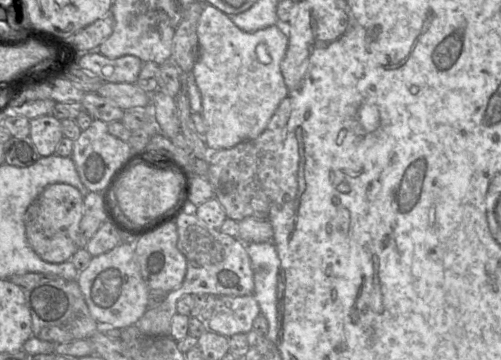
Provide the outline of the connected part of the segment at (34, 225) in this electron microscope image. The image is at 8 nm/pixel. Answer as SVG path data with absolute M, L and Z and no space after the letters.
M54 183L43 189L37 201L37 215L30 222L26 222L29 246L46 262L62 263L70 260L78 249L77 233L83 215L83 195L70 184Z

